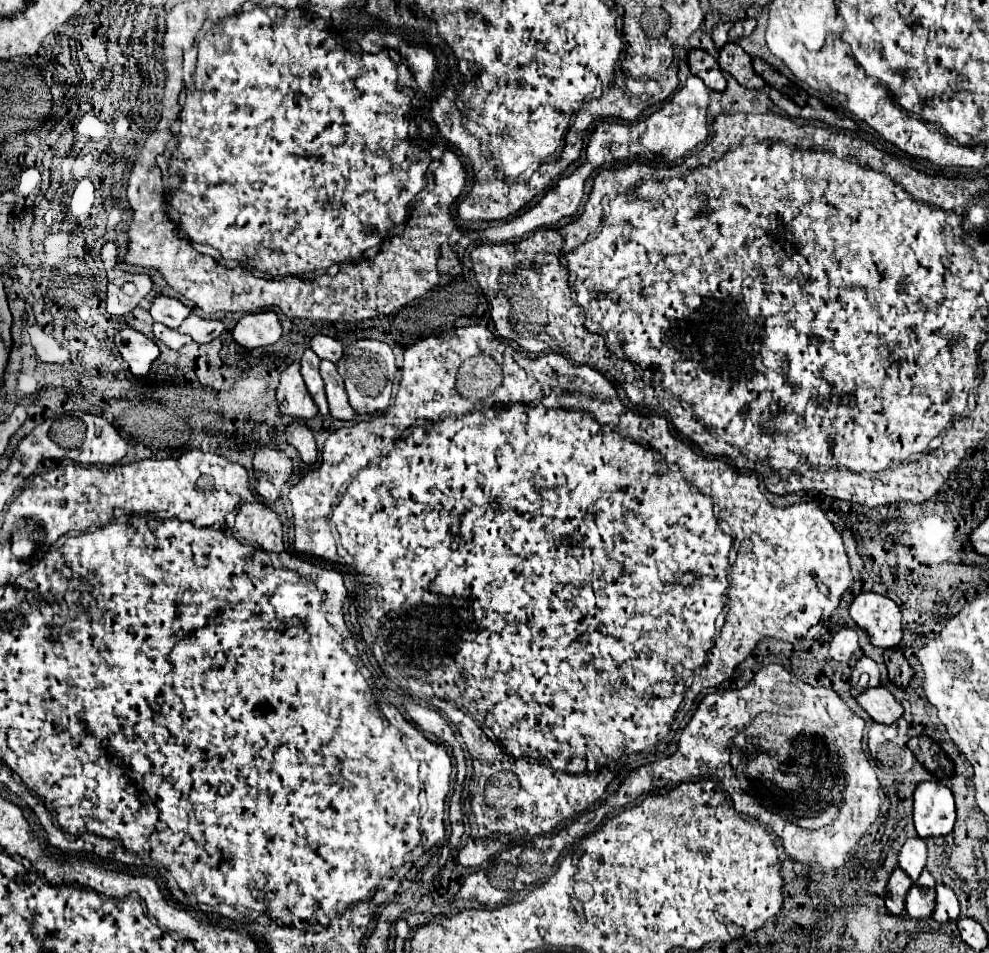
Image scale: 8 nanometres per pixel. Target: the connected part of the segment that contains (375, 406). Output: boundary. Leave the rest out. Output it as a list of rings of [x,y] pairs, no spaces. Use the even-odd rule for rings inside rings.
[[[361,339],[361,341],[347,345],[343,357],[337,361],[337,369],[345,381],[349,403],[357,413],[377,415],[389,407],[391,385],[393,385],[397,365],[395,365],[395,355],[387,343],[373,341],[373,339]]]

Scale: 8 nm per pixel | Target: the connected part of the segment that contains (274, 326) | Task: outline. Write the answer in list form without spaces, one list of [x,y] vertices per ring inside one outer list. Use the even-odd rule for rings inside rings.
[[[273,311],[249,313],[239,319],[233,329],[233,341],[243,349],[259,349],[279,341],[281,323]]]

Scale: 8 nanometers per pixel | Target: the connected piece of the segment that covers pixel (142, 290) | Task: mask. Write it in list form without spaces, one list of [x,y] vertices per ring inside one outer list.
[[[105,243],[99,257],[107,271],[107,313],[127,315],[151,291],[151,277],[125,273],[123,265],[117,259],[115,243]]]

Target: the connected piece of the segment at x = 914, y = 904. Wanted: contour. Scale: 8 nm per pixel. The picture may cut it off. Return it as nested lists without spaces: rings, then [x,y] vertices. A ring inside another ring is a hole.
[[[925,869],[905,897],[905,909],[911,917],[915,917],[915,919],[931,917],[933,907],[935,907],[935,889],[933,887],[935,887],[933,877]],[[923,889],[927,889],[927,891],[923,891]]]

